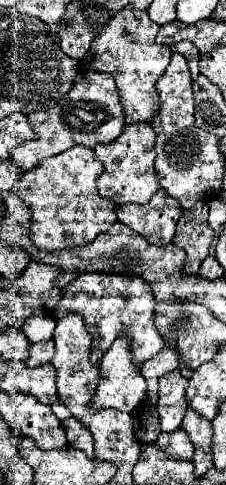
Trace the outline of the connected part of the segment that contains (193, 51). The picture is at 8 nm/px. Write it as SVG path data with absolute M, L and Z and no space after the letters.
M183 40L177 46L173 46L173 52L179 52L179 54L183 54L187 58L189 70L191 70L191 78L195 80L199 76L199 50L191 42Z

